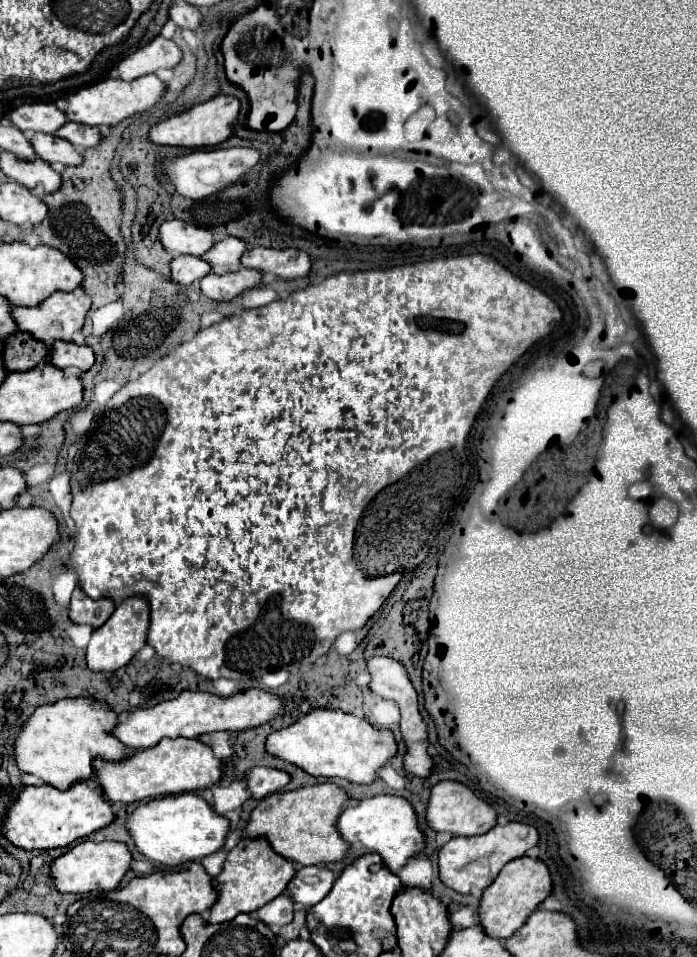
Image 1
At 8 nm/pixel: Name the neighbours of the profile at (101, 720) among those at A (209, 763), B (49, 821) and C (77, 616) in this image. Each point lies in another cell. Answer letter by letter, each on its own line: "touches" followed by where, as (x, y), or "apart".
A: touches (106, 760)
B: touches (70, 785)
C: apart

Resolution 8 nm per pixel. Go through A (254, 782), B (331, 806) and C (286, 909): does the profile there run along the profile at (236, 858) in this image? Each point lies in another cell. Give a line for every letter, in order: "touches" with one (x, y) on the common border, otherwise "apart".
A: apart
B: touches (270, 848)
C: touches (269, 902)

